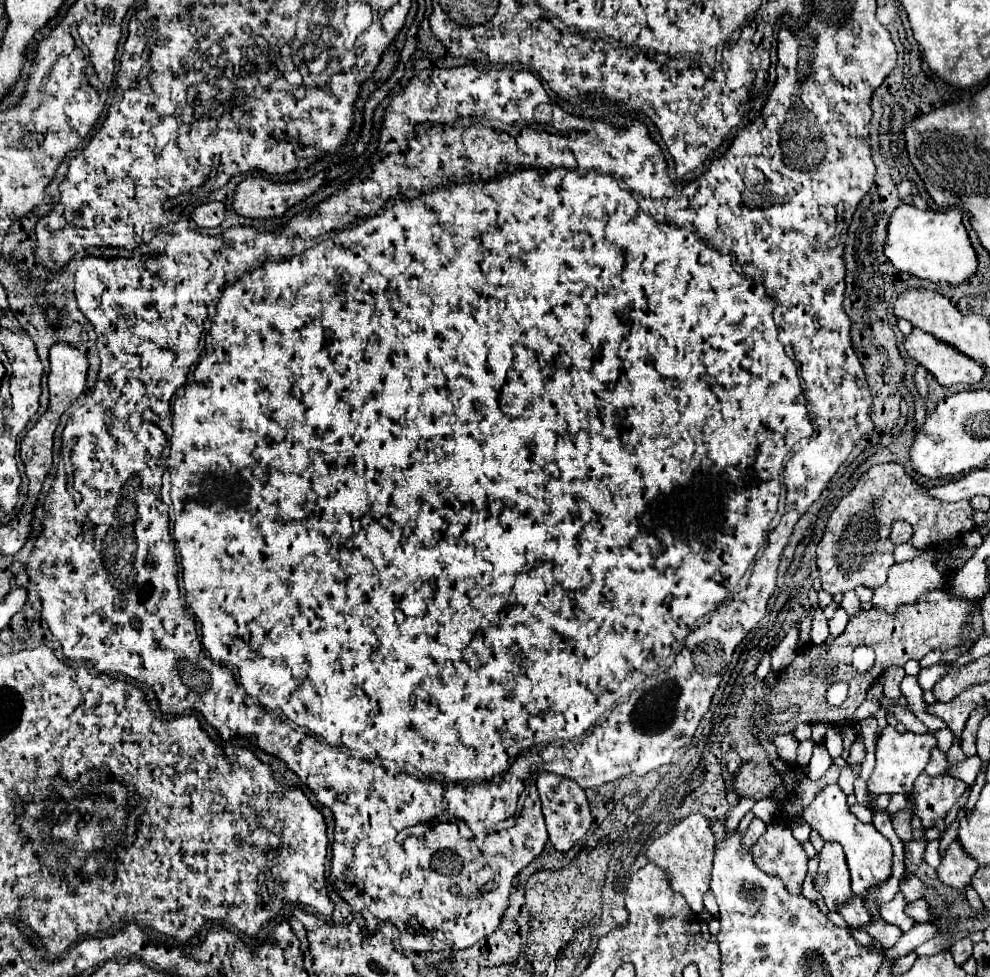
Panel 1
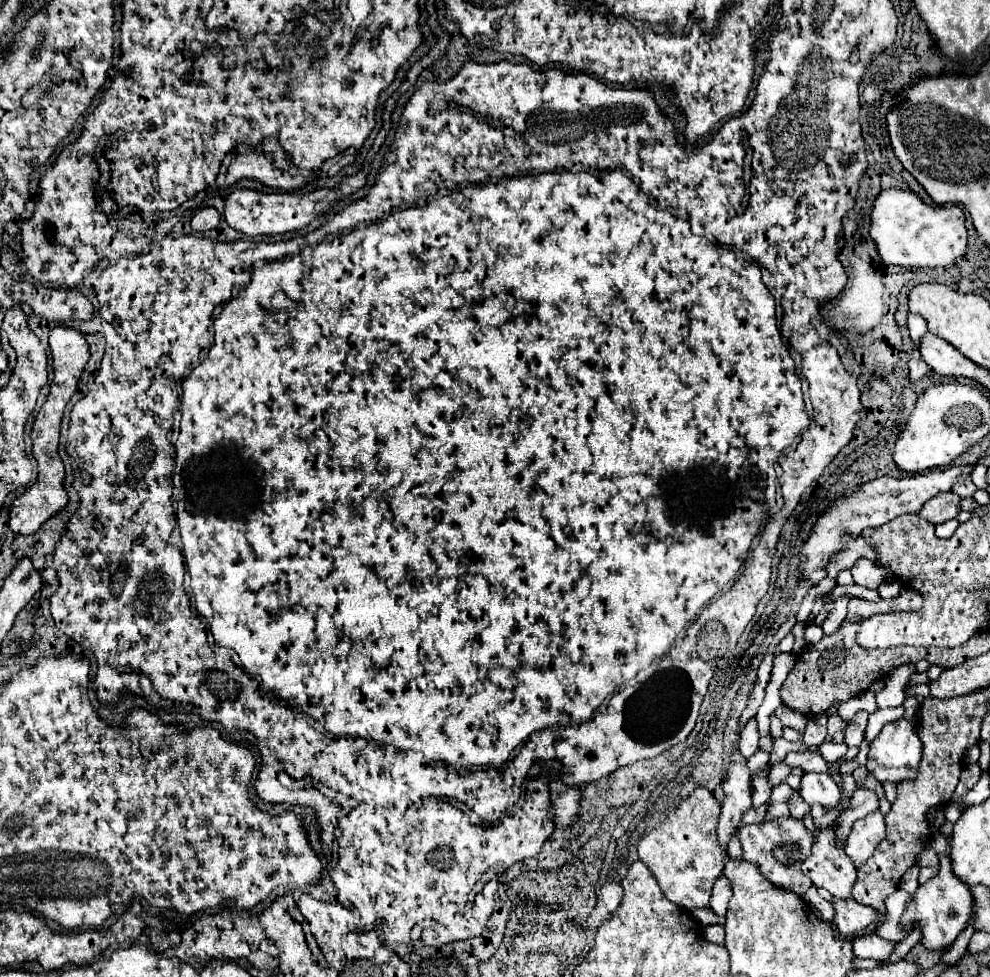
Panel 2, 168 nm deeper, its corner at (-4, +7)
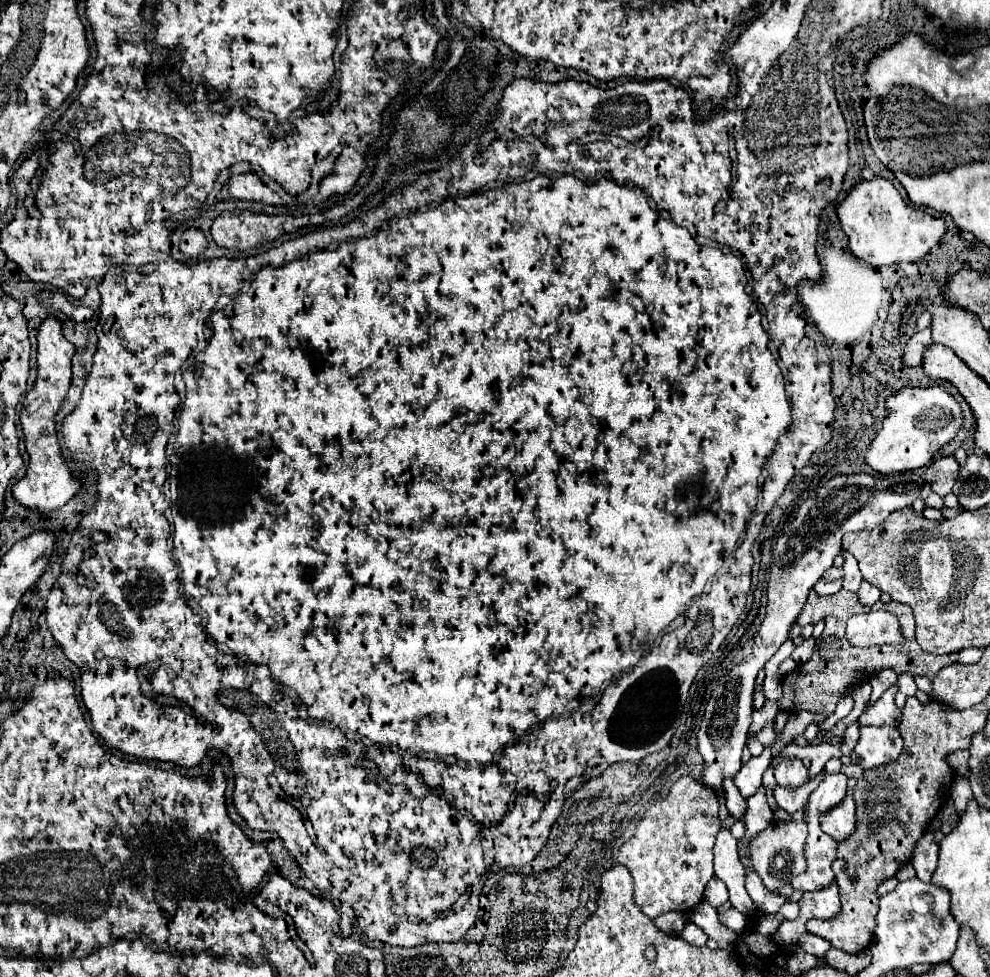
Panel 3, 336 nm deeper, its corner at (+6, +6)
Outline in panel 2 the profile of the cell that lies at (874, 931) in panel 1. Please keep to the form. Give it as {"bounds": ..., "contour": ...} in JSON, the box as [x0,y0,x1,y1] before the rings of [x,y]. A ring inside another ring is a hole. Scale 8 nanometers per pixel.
{"bounds":[833,899,879,935],"contour":[[[833,899],[835,907],[835,925],[839,927],[841,935],[859,935],[867,925],[879,923],[879,913],[875,909],[867,909],[853,899]]]}

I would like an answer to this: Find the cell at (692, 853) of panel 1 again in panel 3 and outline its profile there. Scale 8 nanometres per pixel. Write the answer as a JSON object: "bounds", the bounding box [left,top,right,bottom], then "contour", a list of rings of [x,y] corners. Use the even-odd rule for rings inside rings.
{"bounds":[619,776,719,918],"contour":[[[683,776],[677,780],[669,794],[655,802],[645,816],[639,820],[631,838],[627,838],[619,850],[619,862],[631,872],[633,876],[633,900],[649,918],[657,918],[659,914],[667,914],[669,910],[689,912],[703,900],[703,890],[707,882],[713,878],[713,846],[715,836],[719,832],[719,800],[713,790],[699,784],[691,776]]]}

